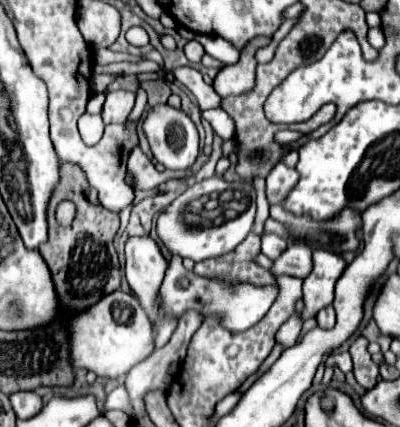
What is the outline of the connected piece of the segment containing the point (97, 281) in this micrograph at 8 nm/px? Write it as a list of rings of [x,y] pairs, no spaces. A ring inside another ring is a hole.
[[[63,162],[59,172],[61,172],[61,178],[57,182],[57,188],[53,190],[53,200],[49,200],[51,202],[49,206],[53,206],[53,212],[47,214],[49,240],[41,244],[39,252],[53,274],[53,282],[63,310],[73,312],[73,310],[87,308],[89,304],[97,302],[101,296],[119,288],[121,272],[119,272],[117,252],[113,246],[113,238],[119,230],[119,216],[113,212],[107,212],[99,204],[97,192],[91,188],[91,184],[87,182],[85,174],[77,164]],[[67,198],[77,204],[79,216],[73,220],[71,226],[63,228],[55,222],[53,214],[55,214],[55,206]]]

